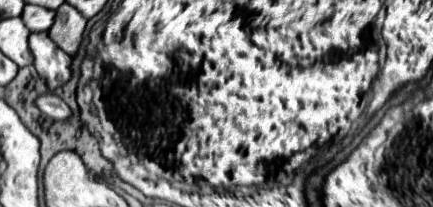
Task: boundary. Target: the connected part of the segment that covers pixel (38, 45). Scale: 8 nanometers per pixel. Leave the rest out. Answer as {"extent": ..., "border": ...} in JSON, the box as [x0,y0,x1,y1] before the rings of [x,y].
{"extent":[28,31,70,91],"border":[[[46,31],[30,33],[28,47],[34,57],[34,67],[44,77],[50,91],[70,79],[70,55],[52,43]]]}

